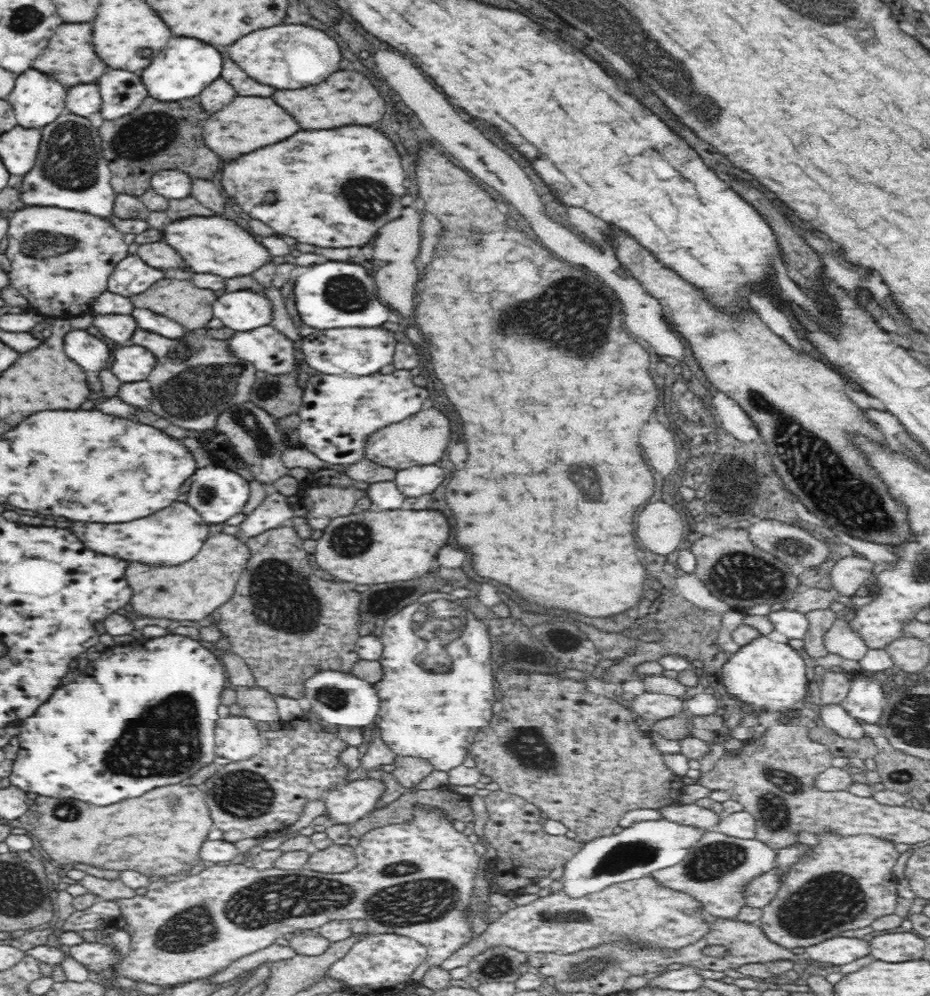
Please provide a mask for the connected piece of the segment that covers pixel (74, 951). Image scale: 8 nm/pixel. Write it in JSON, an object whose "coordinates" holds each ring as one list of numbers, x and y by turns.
{"coordinates":[[84,942,67,948,70,957,84,965,92,974,99,977,103,970,113,968,120,962,120,954,114,945]]}

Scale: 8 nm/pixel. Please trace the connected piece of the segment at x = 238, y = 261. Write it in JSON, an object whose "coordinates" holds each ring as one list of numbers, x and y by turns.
{"coordinates":[[220,215,188,216,180,220,168,220,160,227,160,232,164,234,161,240,166,244,172,244,172,248,178,250,178,254,194,272,218,274,229,280,234,279,234,276,252,275,252,272,272,260,268,249,254,239,254,234,245,224,224,220]]}

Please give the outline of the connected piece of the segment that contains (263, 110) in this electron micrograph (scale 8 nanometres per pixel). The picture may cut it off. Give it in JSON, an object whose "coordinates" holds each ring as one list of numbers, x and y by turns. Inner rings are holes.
{"coordinates":[[236,96,232,104,223,106,222,110,212,113,212,116,204,121,203,139,207,146,226,162,256,148,286,140,298,130,298,122,290,114,286,114,284,108,280,108,272,98]]}

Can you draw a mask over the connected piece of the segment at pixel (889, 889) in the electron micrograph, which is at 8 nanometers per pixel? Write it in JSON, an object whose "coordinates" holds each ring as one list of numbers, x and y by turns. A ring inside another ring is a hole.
{"coordinates":[[833,831,816,834,818,842,808,845,808,852,800,862,792,864,781,878,781,888,771,904,763,909,762,919,758,922,763,934,778,946,788,950,809,948,838,937,844,930,856,930,871,926,882,916,892,915,896,908,897,882,893,875,894,864,900,856,895,842,872,835,842,836]]}

